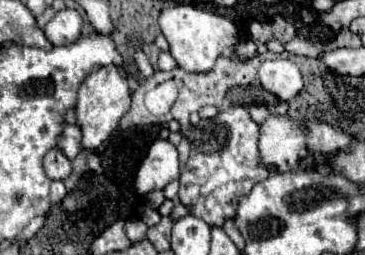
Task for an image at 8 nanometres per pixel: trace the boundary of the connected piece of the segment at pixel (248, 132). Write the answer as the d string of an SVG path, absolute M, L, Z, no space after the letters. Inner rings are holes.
M242 105L228 107L212 119L200 119L200 123L192 127L192 133L188 137L190 159L186 161L186 165L180 173L178 199L194 217L206 221L210 227L222 227L222 223L226 219L234 219L238 199L248 195L256 183L264 181L268 175L274 173L274 167L270 167L270 171L268 171L268 167L262 167L262 161L258 155L258 135L260 135L260 123L252 121L248 107L242 107Z

